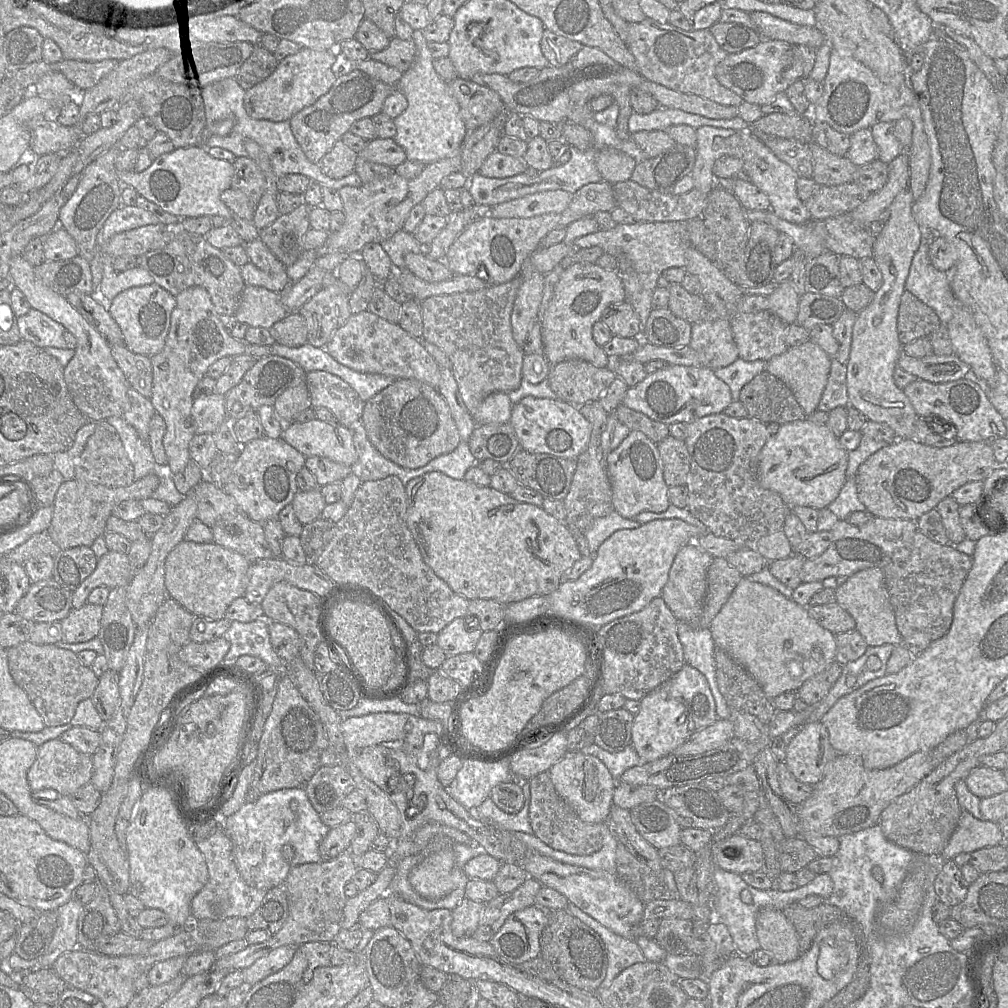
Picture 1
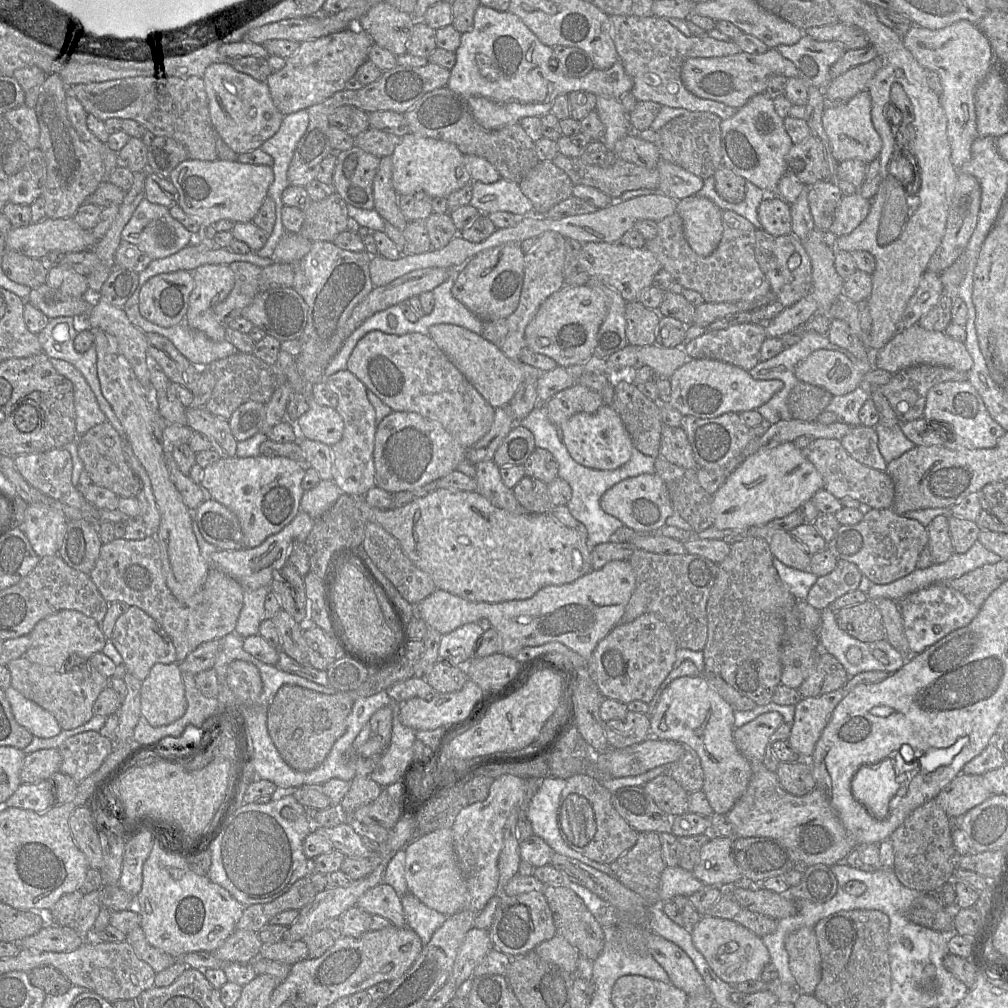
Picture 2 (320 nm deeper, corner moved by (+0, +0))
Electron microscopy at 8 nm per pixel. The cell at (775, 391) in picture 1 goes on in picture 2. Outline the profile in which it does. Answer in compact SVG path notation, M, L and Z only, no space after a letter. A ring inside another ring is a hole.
M798 381L789 393L787 405L793 419L813 422L825 411L832 397L824 388Z

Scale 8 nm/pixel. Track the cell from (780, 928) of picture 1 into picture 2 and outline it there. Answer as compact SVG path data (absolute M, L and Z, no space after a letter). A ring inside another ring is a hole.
M802 927L791 932L784 943L798 992L813 995L821 979L821 959L813 929Z

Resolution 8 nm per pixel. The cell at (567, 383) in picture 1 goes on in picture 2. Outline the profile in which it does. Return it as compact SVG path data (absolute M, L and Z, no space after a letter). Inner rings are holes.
M575 384L556 393L546 405L548 417L559 431L559 427L574 414L594 413L604 404L599 392Z

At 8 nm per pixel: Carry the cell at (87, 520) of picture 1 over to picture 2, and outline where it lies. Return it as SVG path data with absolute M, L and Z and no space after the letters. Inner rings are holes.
M286 457L220 458L203 468L200 486L237 517L244 537L244 547L254 548L287 526L300 511L305 492L301 486L306 465Z

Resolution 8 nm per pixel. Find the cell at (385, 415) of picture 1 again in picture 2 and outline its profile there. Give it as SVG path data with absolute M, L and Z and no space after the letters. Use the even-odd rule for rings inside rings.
M392 411L376 427L375 484L392 494L416 490L456 470L466 453L467 449L438 421L416 412Z

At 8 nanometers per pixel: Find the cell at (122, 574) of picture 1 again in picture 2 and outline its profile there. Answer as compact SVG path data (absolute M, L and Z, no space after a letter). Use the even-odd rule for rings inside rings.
M155 536L138 540L115 538L102 544L89 576L108 603L124 602L151 616L170 637L178 663L200 644L233 633L244 602L244 589L240 583L211 566L201 591L187 603L179 602L166 584Z

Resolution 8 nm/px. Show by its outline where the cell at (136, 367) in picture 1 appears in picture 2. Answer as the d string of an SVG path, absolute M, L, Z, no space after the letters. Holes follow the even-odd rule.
M187 407L186 425L204 435L220 458L236 457L237 440L233 437L228 421L217 417L205 408Z

